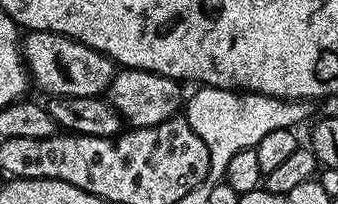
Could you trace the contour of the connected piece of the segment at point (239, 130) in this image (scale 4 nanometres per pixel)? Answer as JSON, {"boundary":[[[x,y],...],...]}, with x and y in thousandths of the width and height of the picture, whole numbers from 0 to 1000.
{"boundary":[[[589,417],[574,466],[544,500],[550,603],[615,706],[621,838],[609,892],[630,902],[666,877],[675,784],[698,745],[749,735],[793,667],[793,647],[820,637],[870,637],[926,549],[932,505],[879,480],[808,480],[778,461],[734,461],[725,441],[666,441],[636,422]]]}

